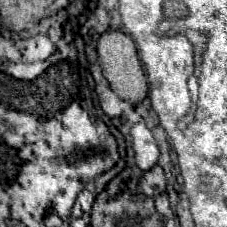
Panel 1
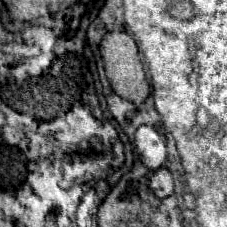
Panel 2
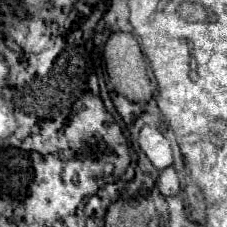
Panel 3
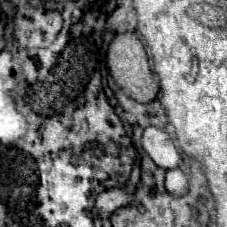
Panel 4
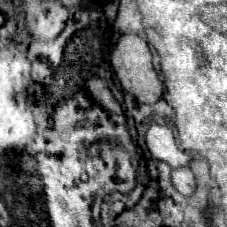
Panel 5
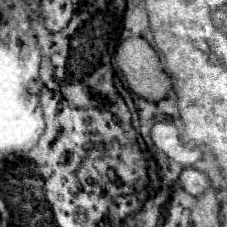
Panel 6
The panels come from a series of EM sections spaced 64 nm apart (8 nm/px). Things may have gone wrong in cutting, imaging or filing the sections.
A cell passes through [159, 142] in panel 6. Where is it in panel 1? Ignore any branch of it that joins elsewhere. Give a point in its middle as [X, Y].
[147, 151]

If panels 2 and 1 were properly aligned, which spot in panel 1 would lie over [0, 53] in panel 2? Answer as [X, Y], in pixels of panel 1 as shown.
[0, 53]

